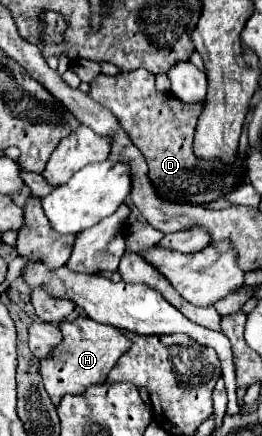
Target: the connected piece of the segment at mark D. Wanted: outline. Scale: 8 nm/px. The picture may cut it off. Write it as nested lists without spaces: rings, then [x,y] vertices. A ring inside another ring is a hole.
[[[136,69],[130,73],[118,73],[118,75],[98,75],[94,79],[94,87],[90,89],[90,95],[94,101],[110,109],[122,129],[128,133],[132,143],[142,151],[150,173],[148,177],[152,179],[156,191],[160,197],[176,203],[210,203],[216,201],[218,197],[224,197],[232,187],[234,181],[238,181],[240,171],[238,167],[244,165],[240,157],[236,163],[226,165],[220,161],[200,161],[192,153],[192,139],[194,139],[194,129],[198,115],[202,111],[202,103],[182,103],[180,99],[172,95],[162,95],[156,93],[154,87],[154,75]]]

